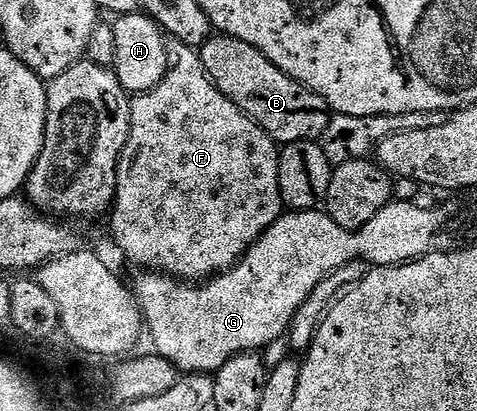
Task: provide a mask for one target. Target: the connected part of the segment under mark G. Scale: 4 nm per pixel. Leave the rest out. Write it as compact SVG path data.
M392 200L391 204L377 211L369 223L360 229L350 230L341 227L323 211L288 212L278 217L258 241L252 245L249 252L231 269L220 273L206 283L188 283L166 273L143 271L133 283L134 297L143 313L146 332L155 344L154 352L163 356L177 370L184 374L204 373L213 375L226 361L233 359L238 353L254 353L263 351L266 345L271 345L279 336L286 334L291 327L295 313L313 295L313 291L337 267L345 267L350 261L366 261L371 267L385 267L388 261L403 260L414 257L424 249L427 241L435 242L439 228L447 224L448 214L441 210L422 209L411 201Z

